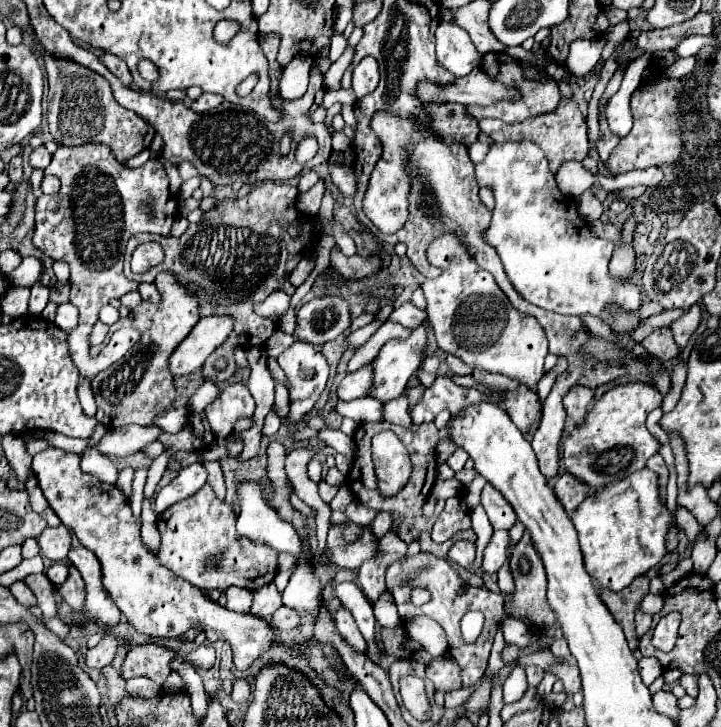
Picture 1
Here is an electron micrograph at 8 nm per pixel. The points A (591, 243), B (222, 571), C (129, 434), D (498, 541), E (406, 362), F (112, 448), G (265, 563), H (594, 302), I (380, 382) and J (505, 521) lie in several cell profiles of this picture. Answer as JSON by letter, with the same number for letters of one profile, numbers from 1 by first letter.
{"A":1,"B":2,"C":3,"D":4,"E":5,"F":3,"G":2,"H":1,"I":5,"J":6}

